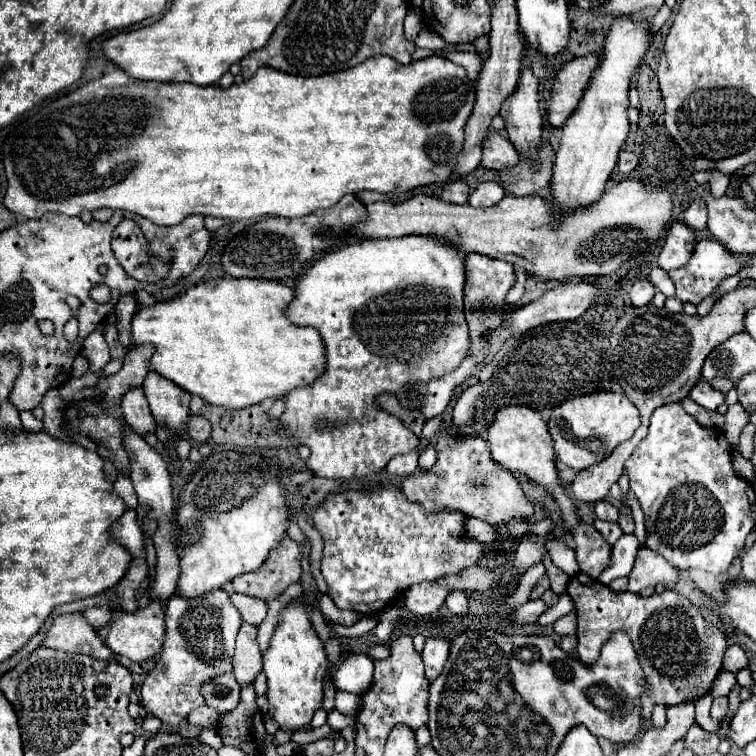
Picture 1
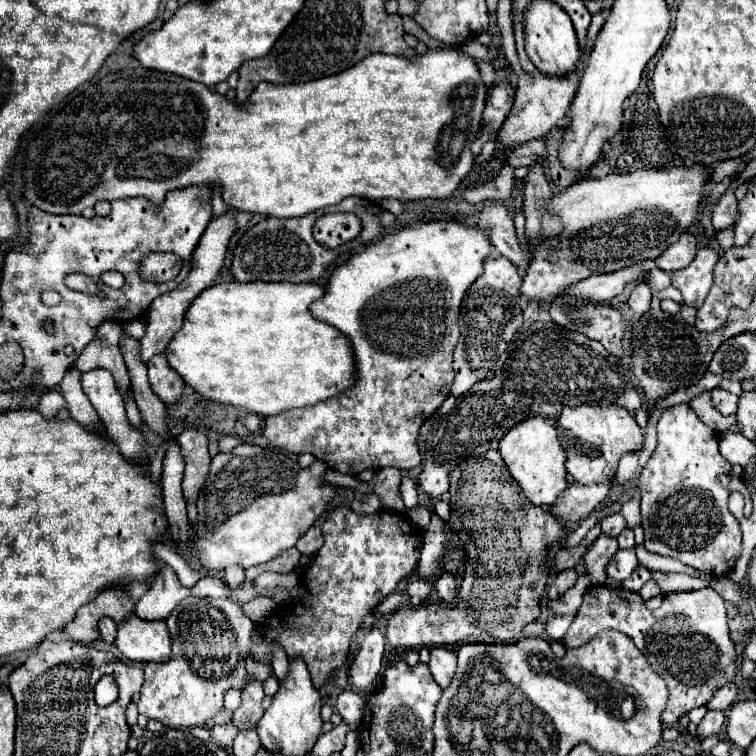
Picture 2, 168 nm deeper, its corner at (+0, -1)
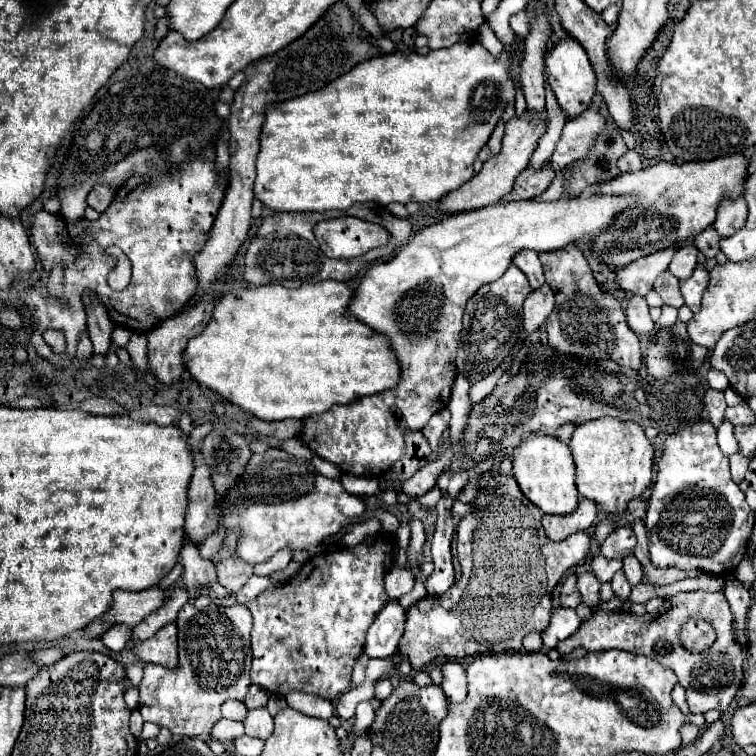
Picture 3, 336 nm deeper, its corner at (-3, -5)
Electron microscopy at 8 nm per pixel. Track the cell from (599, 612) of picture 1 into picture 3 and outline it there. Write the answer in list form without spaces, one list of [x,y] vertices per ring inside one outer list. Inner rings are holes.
[[[681,592],[669,600],[665,600],[665,606],[661,608],[659,614],[645,614],[645,616],[635,616],[629,612],[593,612],[581,628],[567,640],[557,644],[559,654],[567,654],[573,648],[583,646],[585,650],[609,650],[609,648],[619,648],[627,650],[633,654],[643,654],[659,664],[671,668],[675,676],[679,678],[679,684],[687,692],[687,704],[689,710],[695,714],[705,714],[707,710],[727,710],[729,704],[733,702],[737,690],[743,684],[743,648],[739,646],[735,638],[735,628],[733,628],[733,612],[729,610],[729,604],[723,596],[723,592]],[[699,614],[707,618],[717,632],[715,644],[705,650],[705,652],[687,652],[679,644],[679,628],[681,624],[687,622],[687,616]]]

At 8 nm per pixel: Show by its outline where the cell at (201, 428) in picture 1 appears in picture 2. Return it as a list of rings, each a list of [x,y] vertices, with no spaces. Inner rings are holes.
[[[184,430],[178,436],[178,444],[182,448],[182,456],[186,462],[184,470],[184,498],[186,500],[196,500],[198,490],[208,474],[208,464],[210,464],[210,454],[208,454],[208,438],[200,430]]]

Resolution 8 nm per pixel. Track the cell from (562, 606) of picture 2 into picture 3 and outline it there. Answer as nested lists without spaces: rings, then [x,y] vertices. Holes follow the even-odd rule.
[[[591,572],[579,574],[577,576],[577,588],[579,588],[581,596],[583,596],[583,604],[587,604],[589,608],[599,606],[599,588],[601,588],[601,582],[597,580],[595,574],[591,574]]]

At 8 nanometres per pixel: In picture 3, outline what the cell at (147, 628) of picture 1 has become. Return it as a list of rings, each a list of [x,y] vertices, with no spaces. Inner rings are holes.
[[[171,622],[163,626],[153,638],[139,642],[139,646],[135,648],[129,642],[129,648],[137,654],[141,662],[153,662],[165,668],[175,668],[177,666],[177,626]]]

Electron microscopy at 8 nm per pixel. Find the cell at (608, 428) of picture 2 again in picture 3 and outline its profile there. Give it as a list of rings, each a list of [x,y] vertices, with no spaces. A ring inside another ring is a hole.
[[[603,416],[575,428],[569,442],[577,466],[577,490],[593,500],[605,514],[625,514],[629,500],[641,496],[653,482],[653,446],[633,420]]]

